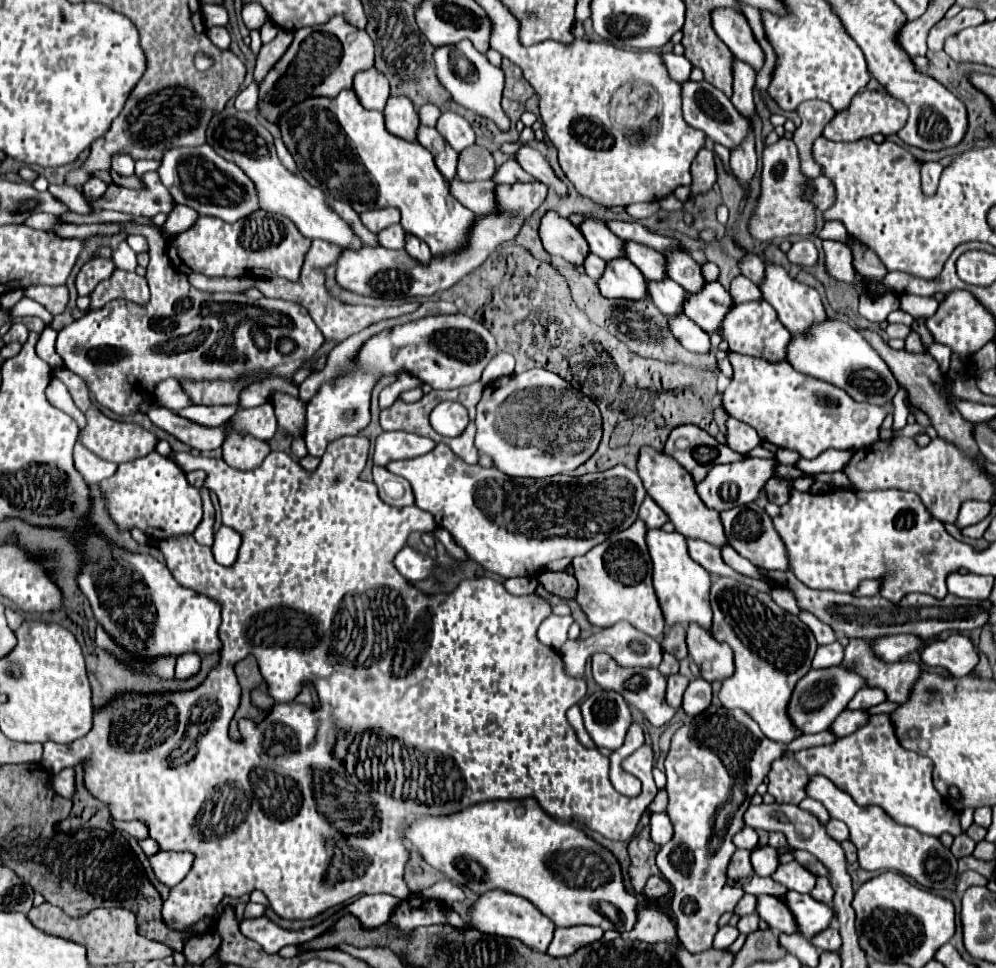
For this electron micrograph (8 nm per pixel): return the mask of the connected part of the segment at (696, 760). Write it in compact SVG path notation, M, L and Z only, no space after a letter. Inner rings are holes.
M710 706L702 714L686 718L684 724L676 730L676 734L672 736L670 752L664 762L666 764L666 778L668 778L666 814L672 820L674 836L668 844L664 844L660 848L660 852L656 856L656 866L660 868L662 876L668 880L668 884L674 890L672 910L678 918L678 940L682 942L682 946L688 948L688 952L710 950L712 942L714 942L714 934L718 932L718 918L724 912L732 912L734 906L738 904L738 900L744 896L744 892L740 888L726 884L726 866L736 850L732 844L732 836L734 836L734 832L740 832L744 828L742 814L748 808L750 798L756 794L758 784L762 784L762 780L766 778L770 764L776 758L780 758L784 752L798 752L798 750L810 748L810 746L832 744L834 740L836 740L836 736L830 730L826 730L826 732L818 732L818 734L810 734L810 736L798 736L790 744L774 742L760 732L756 722L750 720L748 714L744 714L742 710L728 710L722 706ZM734 786L738 786L738 806L722 806L728 800Z

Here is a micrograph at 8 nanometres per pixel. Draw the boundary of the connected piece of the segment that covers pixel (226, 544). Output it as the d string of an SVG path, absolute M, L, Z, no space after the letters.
M222 526L216 532L216 540L214 540L214 546L212 546L212 552L216 562L222 564L222 566L232 566L234 560L238 558L240 542L242 542L240 536L232 528Z

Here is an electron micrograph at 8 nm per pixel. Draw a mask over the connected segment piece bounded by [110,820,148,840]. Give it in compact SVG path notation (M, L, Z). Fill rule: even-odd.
M110 820L110 824L116 828L116 830L124 830L128 832L130 836L134 836L136 840L142 840L148 836L148 828L138 822L138 820L132 820L132 822L122 822L122 820Z

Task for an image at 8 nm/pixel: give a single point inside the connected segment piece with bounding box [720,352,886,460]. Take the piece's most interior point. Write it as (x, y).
(790, 410)

